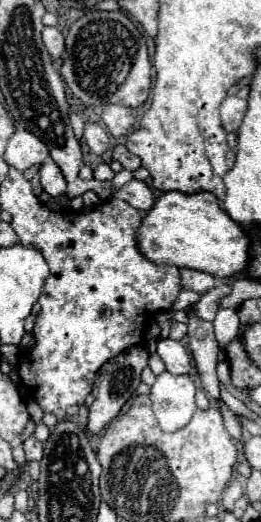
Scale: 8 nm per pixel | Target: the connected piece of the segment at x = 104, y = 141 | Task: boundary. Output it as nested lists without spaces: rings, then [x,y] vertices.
[[[87,123],[87,125],[85,125],[85,131],[83,131],[83,141],[85,141],[87,147],[91,149],[91,153],[101,155],[103,151],[109,149],[111,137],[109,137],[109,133],[107,133],[101,125],[97,125],[97,123]]]

